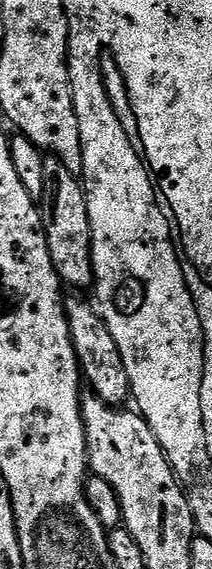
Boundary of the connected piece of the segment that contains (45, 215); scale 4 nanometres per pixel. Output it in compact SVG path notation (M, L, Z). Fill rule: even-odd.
M59 158L44 159L44 183L39 199L43 232L49 248L50 259L60 281L66 286L87 289L94 283L92 268L92 238L89 224L87 195L80 179Z

